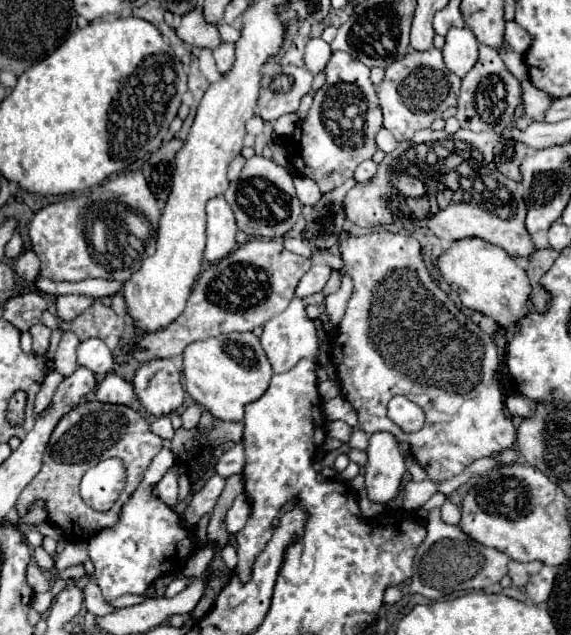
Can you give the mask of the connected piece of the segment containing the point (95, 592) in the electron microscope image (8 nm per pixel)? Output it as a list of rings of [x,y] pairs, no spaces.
[[[89,581],[85,585],[85,607],[87,607],[87,611],[91,611],[97,617],[103,617],[103,615],[109,615],[109,613],[115,613],[117,611],[113,605],[109,605],[101,597],[101,591],[97,589],[97,583],[95,581]]]

